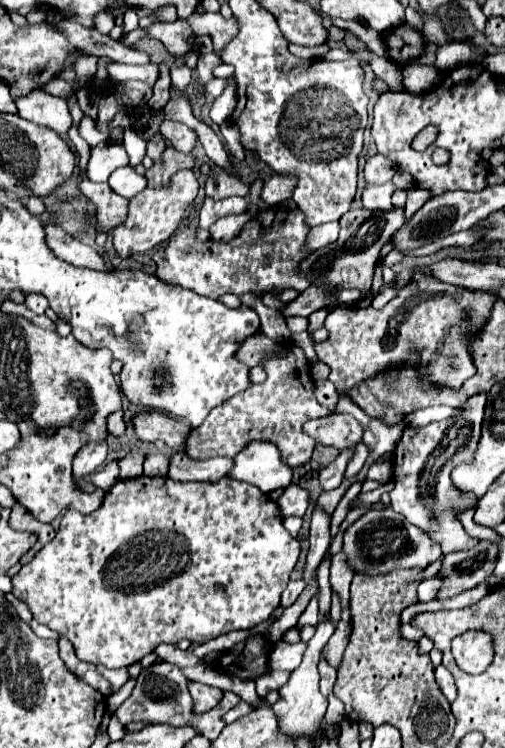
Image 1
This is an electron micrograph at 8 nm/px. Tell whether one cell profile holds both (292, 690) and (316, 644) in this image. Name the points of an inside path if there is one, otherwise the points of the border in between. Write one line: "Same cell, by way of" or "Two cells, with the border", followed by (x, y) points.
Same cell, by way of (303, 667)

